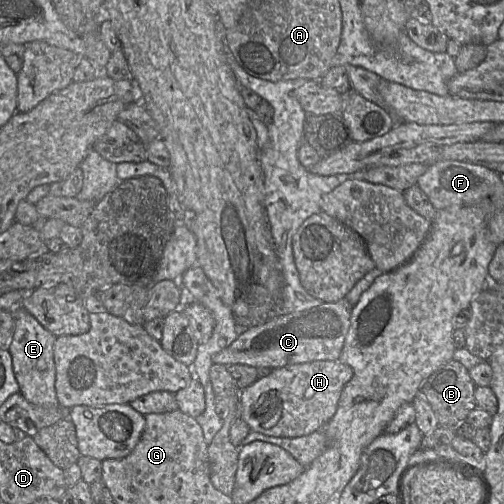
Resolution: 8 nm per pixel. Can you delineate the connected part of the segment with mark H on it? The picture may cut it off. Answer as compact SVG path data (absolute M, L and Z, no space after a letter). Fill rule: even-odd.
M320 360L275 368L269 375L258 378L256 382L240 391L240 418L242 418L248 424L251 431L259 432L267 436L294 438L309 435L317 430L322 429L323 426L334 416L338 407L341 393L345 385L350 381L352 377L353 369L349 365L344 364L339 360Z

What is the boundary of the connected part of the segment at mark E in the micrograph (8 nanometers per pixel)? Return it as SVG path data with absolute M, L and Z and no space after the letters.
M21 305L12 310L14 332L4 348L12 357L15 378L22 396L30 403L47 408L58 408L56 396L56 368L54 363L54 343L57 337L46 330L34 316Z

